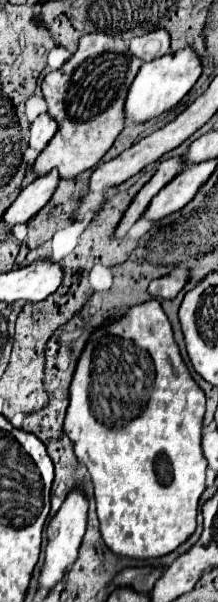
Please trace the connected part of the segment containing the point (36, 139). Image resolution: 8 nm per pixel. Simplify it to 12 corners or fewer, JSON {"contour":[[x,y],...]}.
{"contour":[[37,116],[29,128],[29,146],[41,152],[53,138],[57,122]]}

